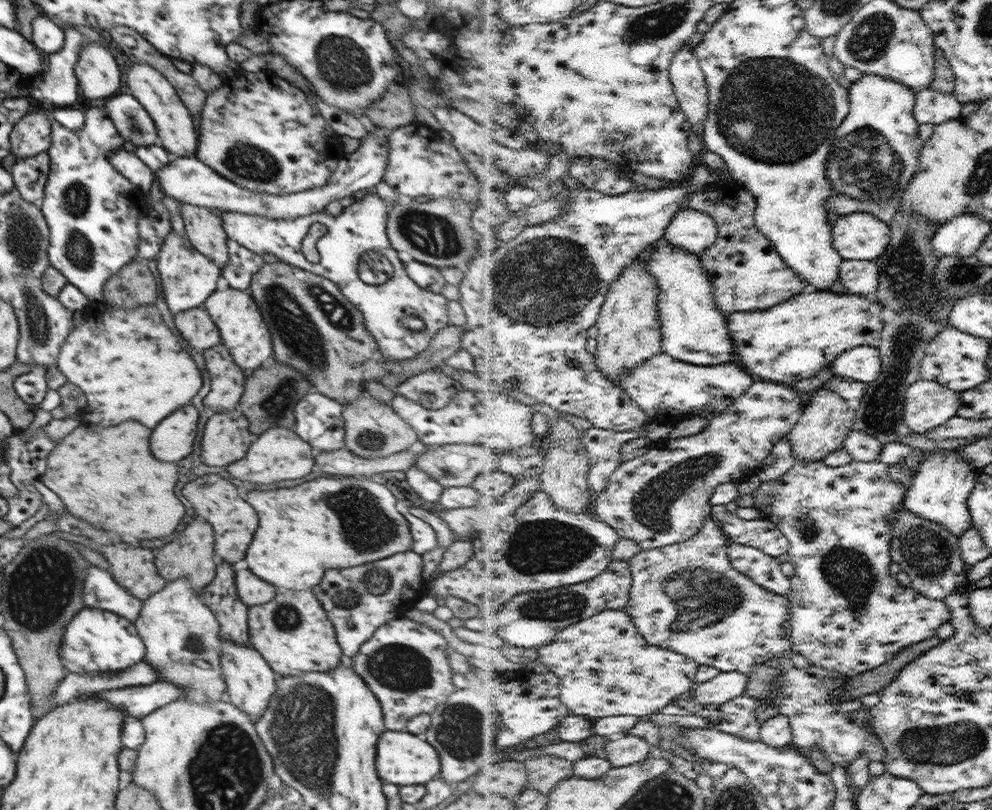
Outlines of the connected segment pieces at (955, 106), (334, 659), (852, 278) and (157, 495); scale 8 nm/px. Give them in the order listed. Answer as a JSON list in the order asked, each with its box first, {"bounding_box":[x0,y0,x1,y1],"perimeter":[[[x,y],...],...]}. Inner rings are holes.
[{"bounding_box":[917,87,962,125],"perimeter":[[[928,87],[917,93],[917,118],[920,124],[939,125],[961,116],[962,104],[953,93]]]},{"bounding_box":[247,590,345,676],"perimeter":[[[280,590],[266,604],[247,608],[251,646],[258,650],[277,676],[328,672],[345,660],[332,621],[322,603],[308,590]]]},{"bounding_box":[841,259,881,296],"perimeter":[[[844,259],[841,282],[850,293],[876,296],[881,287],[881,268],[877,261]]]},{"bounding_box":[41,422,186,540],"perimeter":[[[82,422],[71,434],[56,444],[47,457],[46,471],[41,474],[41,482],[54,492],[66,506],[66,510],[92,524],[98,530],[106,530],[122,538],[132,540],[158,540],[166,538],[176,530],[180,520],[186,514],[186,508],[174,494],[174,486],[178,480],[176,464],[158,462],[148,448],[150,430],[138,422],[126,422],[114,428],[94,428]]]}]

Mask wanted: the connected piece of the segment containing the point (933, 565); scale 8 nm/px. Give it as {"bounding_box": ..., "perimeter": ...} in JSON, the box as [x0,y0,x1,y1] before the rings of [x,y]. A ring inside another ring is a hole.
{"bounding_box":[892,508,968,600],"perimeter":[[[904,508],[892,521],[892,536],[893,560],[910,576],[912,587],[932,599],[942,600],[956,588],[960,590],[962,582],[968,578],[968,567],[961,557],[959,538],[946,526]]]}

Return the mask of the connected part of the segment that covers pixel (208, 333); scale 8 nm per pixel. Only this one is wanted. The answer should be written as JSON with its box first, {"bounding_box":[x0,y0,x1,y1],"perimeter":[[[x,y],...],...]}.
{"bounding_box":[174,306,222,352],"perimeter":[[[203,306],[174,315],[174,324],[194,350],[206,352],[222,342],[219,328]]]}

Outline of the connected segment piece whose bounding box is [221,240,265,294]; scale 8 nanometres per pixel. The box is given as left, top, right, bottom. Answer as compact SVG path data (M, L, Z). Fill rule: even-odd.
M228 240L227 248L230 260L224 266L224 270L221 270L221 274L228 280L230 288L244 290L244 292L251 294L252 276L262 268L262 264L265 263L264 258L231 240Z

